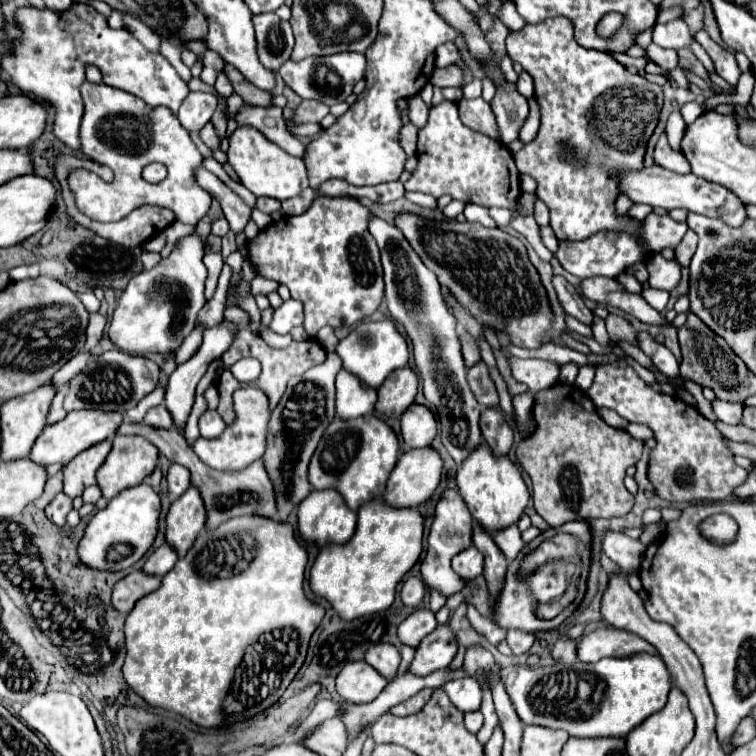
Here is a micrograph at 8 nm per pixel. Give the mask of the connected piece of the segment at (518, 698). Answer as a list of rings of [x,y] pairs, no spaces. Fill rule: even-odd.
[[[647,653],[625,659],[601,659],[594,664],[577,661],[573,665],[555,663],[535,669],[509,665],[501,667],[499,675],[503,675],[503,685],[525,725],[543,725],[551,729],[563,727],[571,737],[581,739],[625,737],[665,705],[671,689],[671,677],[663,659]],[[577,671],[595,671],[595,675],[579,675]]]

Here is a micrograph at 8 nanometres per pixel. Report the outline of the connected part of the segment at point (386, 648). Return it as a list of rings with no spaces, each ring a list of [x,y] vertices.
[[[379,643],[367,651],[365,661],[371,667],[375,667],[387,681],[391,681],[397,675],[397,669],[401,663],[401,653],[391,643]]]

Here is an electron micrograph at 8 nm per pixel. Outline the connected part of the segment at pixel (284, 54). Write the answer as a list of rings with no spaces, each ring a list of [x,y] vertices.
[[[263,13],[255,15],[253,23],[259,61],[269,71],[279,71],[293,49],[293,31],[289,21],[281,21],[275,13]]]

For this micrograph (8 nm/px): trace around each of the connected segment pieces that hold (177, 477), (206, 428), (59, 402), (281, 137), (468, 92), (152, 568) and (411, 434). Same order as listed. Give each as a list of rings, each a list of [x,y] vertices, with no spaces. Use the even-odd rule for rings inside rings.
[[[171,465],[169,471],[167,471],[167,487],[169,487],[169,499],[177,499],[181,497],[189,487],[191,487],[191,481],[189,481],[189,471],[183,467],[183,465]]]
[[[207,410],[198,420],[199,431],[201,431],[201,437],[205,439],[217,439],[223,429],[225,429],[225,423],[223,419],[219,417],[219,413],[216,410]]]
[[[65,383],[65,385],[61,385],[57,389],[57,393],[53,397],[53,403],[51,403],[51,409],[49,409],[49,417],[47,417],[49,423],[55,423],[55,421],[59,421],[59,419],[63,419],[67,415],[67,411],[63,409],[63,399],[65,399],[67,389],[69,389],[69,383]]]
[[[243,105],[237,113],[237,125],[251,125],[259,129],[269,141],[277,143],[281,149],[295,157],[305,157],[307,145],[295,139],[285,127],[283,109],[281,107],[251,107]]]
[[[474,79],[462,88],[463,96],[467,99],[475,99],[482,94],[482,82],[480,79]]]
[[[161,545],[157,551],[153,551],[147,557],[147,561],[143,565],[143,571],[147,575],[165,575],[165,573],[169,573],[173,569],[175,561],[177,561],[177,553],[171,547]]]
[[[413,403],[401,417],[401,437],[411,449],[429,447],[437,435],[433,413],[419,403]]]

